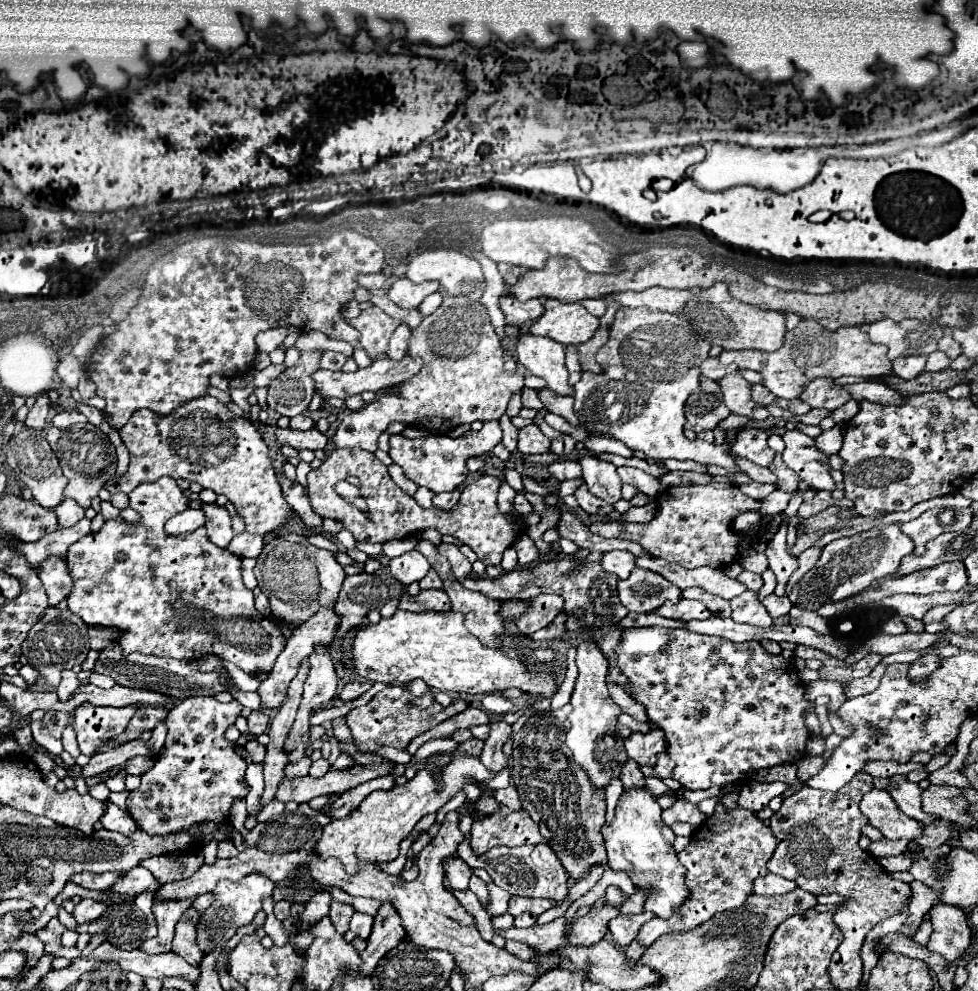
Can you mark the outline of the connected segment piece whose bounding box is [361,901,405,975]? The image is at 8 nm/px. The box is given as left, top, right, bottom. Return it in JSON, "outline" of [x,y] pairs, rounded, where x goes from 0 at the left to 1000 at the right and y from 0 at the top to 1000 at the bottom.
{"outline":[[[392,909],[383,923],[381,939],[379,939],[379,946],[375,948],[375,958],[369,964],[371,968],[369,982],[379,984],[388,968],[396,960],[406,956],[410,950],[414,950],[414,935],[410,931],[410,923],[398,909]]]}

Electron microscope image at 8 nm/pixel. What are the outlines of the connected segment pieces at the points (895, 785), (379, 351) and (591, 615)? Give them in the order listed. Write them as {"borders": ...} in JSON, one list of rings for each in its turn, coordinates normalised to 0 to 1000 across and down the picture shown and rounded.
{"borders":[[[[913,782],[911,784],[911,792],[907,796],[911,800],[911,804],[915,806],[917,814],[934,824],[936,828],[940,828],[942,832],[954,832],[958,828],[956,822],[950,822],[944,818],[944,812],[942,812],[942,802],[944,802],[944,796],[938,792],[938,790],[931,790],[925,786],[925,782]]],[[[377,310],[365,322],[359,322],[359,328],[363,332],[367,332],[369,348],[375,354],[375,358],[383,364],[388,360],[394,360],[396,346],[398,346],[402,334],[406,332],[408,324],[400,322],[388,310]]],[[[565,564],[559,568],[549,568],[547,572],[531,572],[525,574],[520,578],[514,578],[508,584],[482,584],[482,582],[473,582],[471,588],[478,594],[490,596],[500,604],[506,606],[518,606],[518,604],[545,604],[553,598],[572,598],[578,604],[578,619],[586,619],[586,615],[596,615],[594,621],[588,621],[588,627],[596,627],[600,633],[596,633],[594,637],[598,637],[600,641],[604,641],[606,649],[617,657],[617,661],[623,667],[623,687],[631,689],[631,691],[643,691],[641,683],[635,679],[635,675],[631,673],[631,661],[629,655],[635,647],[635,639],[637,633],[635,627],[641,623],[641,613],[635,610],[633,600],[631,600],[631,586],[633,582],[629,582],[627,578],[621,578],[612,568],[600,568],[600,570],[592,570],[588,564]]]]}

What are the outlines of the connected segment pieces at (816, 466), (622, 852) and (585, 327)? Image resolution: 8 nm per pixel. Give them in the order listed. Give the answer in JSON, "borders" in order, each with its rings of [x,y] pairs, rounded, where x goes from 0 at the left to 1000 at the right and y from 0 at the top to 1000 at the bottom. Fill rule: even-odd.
{"borders":[[[[807,433],[803,435],[801,445],[801,467],[805,471],[809,471],[829,493],[854,493],[848,461],[835,451],[831,441],[825,441],[815,433]]],[[[660,794],[637,798],[631,810],[629,828],[625,832],[617,832],[615,843],[621,855],[621,875],[627,879],[639,879],[649,897],[660,897],[664,901],[657,913],[660,919],[666,919],[676,927],[684,927],[688,917],[707,905],[707,897],[700,891],[702,877],[692,869],[692,861],[688,857],[690,843],[678,830],[676,814]]],[[[570,302],[557,304],[557,316],[543,328],[541,336],[559,338],[576,348],[592,348],[602,344],[612,332],[612,322],[592,306],[576,306]]]]}

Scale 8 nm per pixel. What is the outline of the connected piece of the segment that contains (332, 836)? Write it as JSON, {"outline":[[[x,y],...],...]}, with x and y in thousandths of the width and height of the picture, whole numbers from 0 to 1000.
{"outline":[[[482,744],[475,750],[469,750],[461,760],[461,768],[451,774],[449,780],[445,780],[439,770],[433,772],[433,776],[426,778],[426,782],[416,788],[414,792],[404,792],[404,796],[398,798],[381,798],[377,804],[369,808],[369,812],[353,826],[338,828],[330,835],[330,845],[324,851],[322,861],[326,861],[330,867],[334,865],[347,865],[355,877],[355,881],[365,879],[365,869],[402,869],[408,863],[408,851],[422,839],[424,830],[435,824],[437,820],[445,820],[451,816],[467,798],[471,798],[478,790],[494,790],[506,780],[502,780],[490,766],[494,748]]]}

